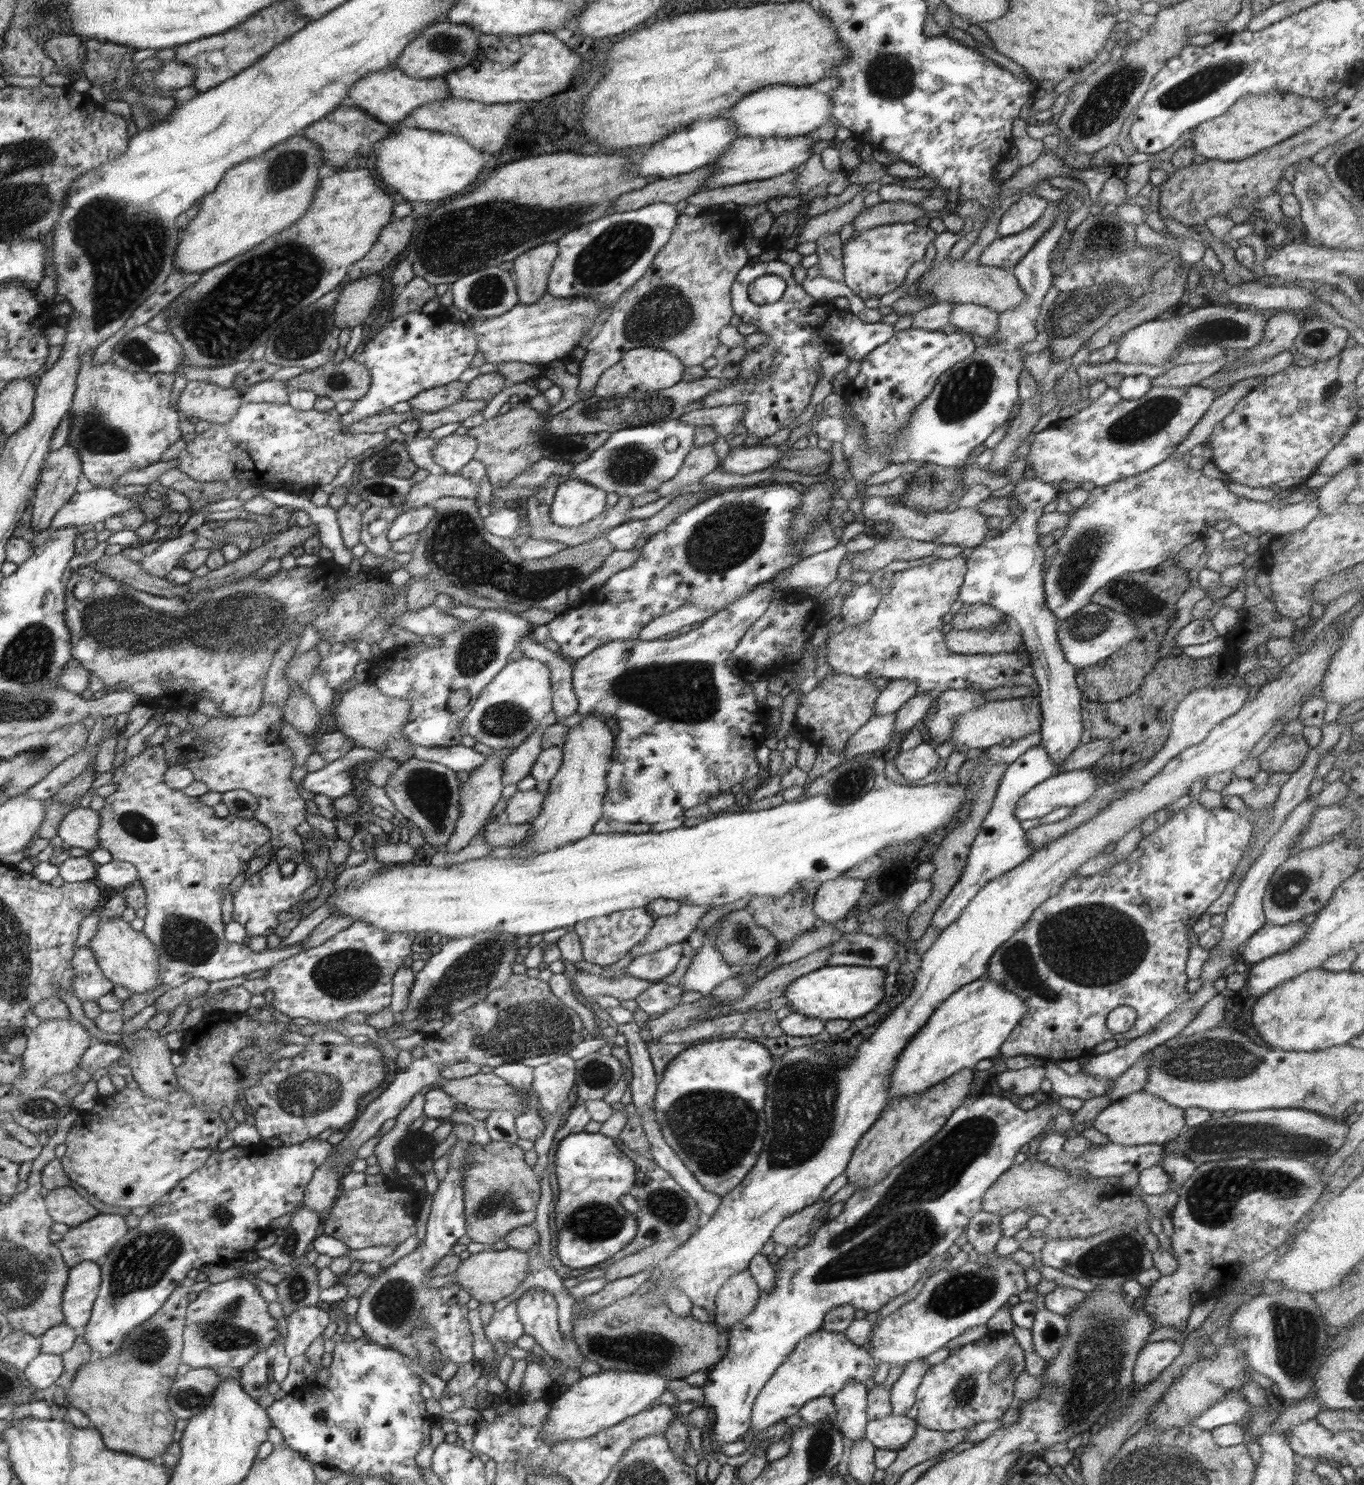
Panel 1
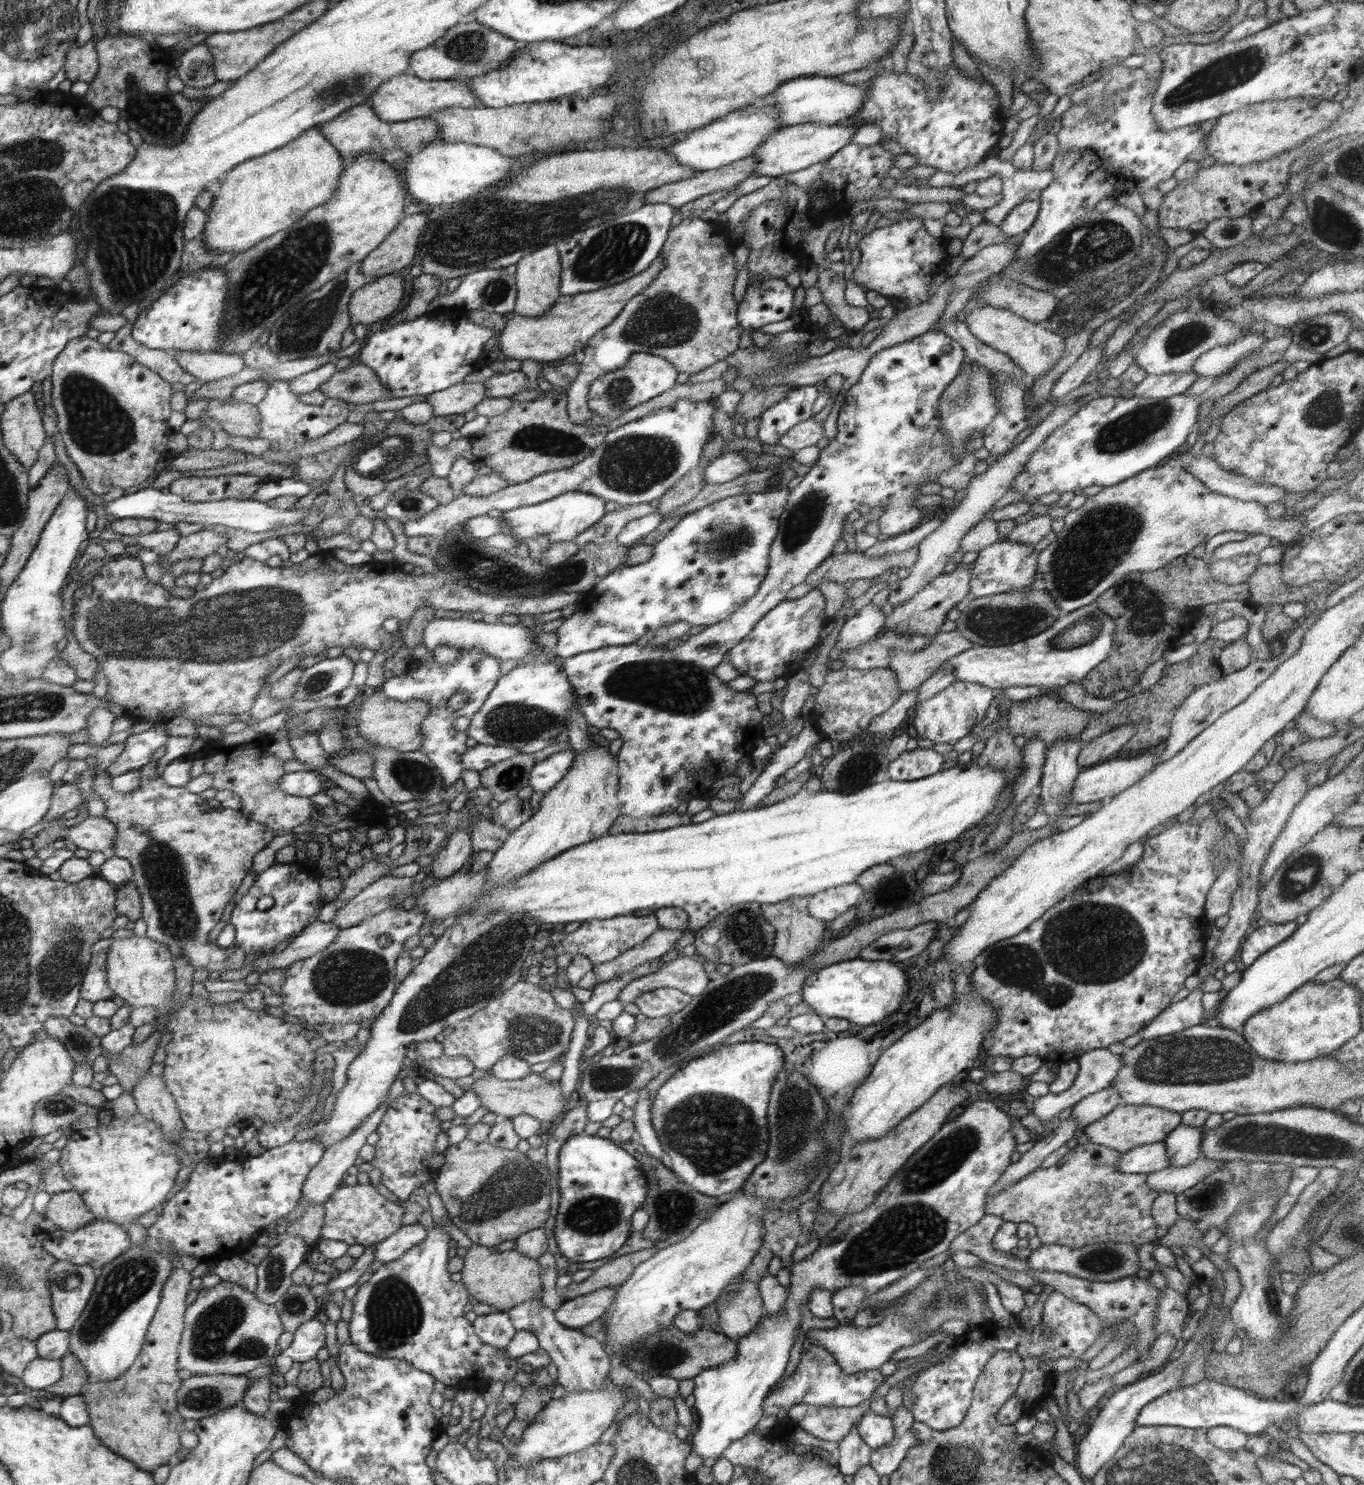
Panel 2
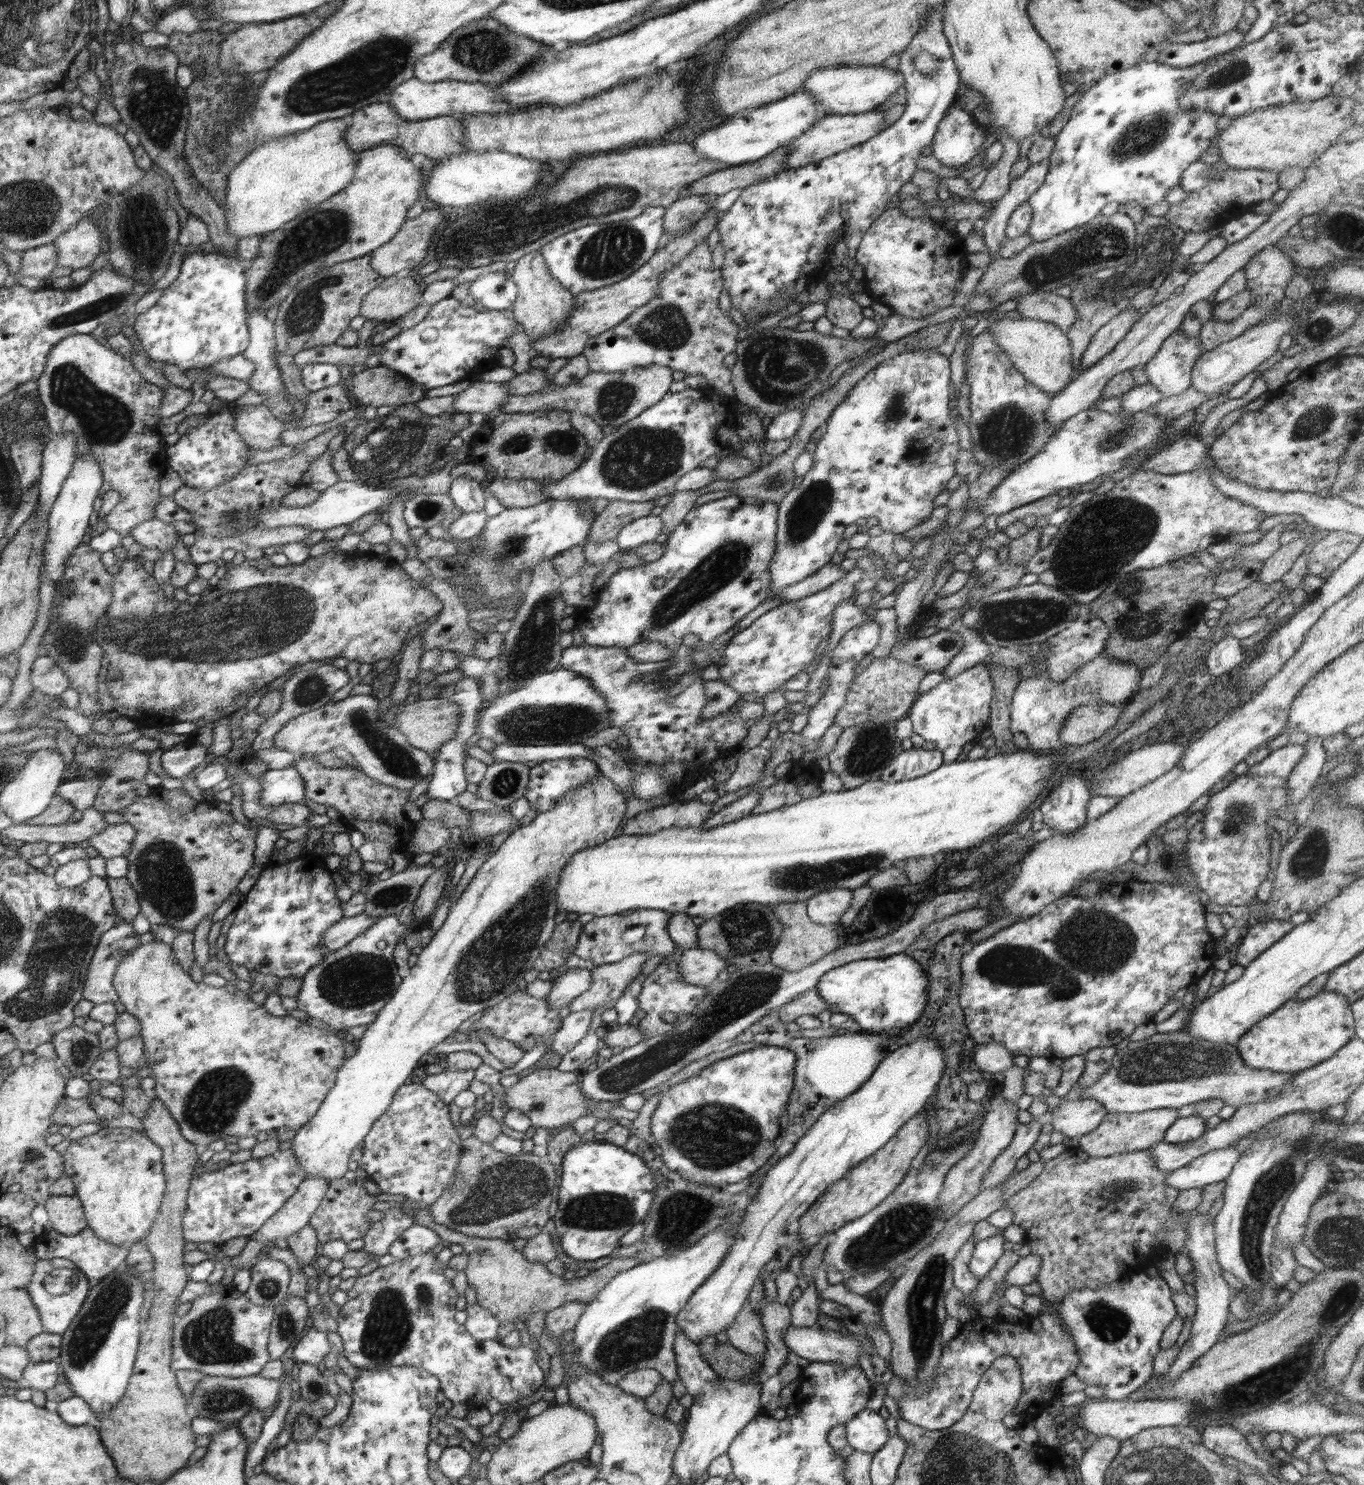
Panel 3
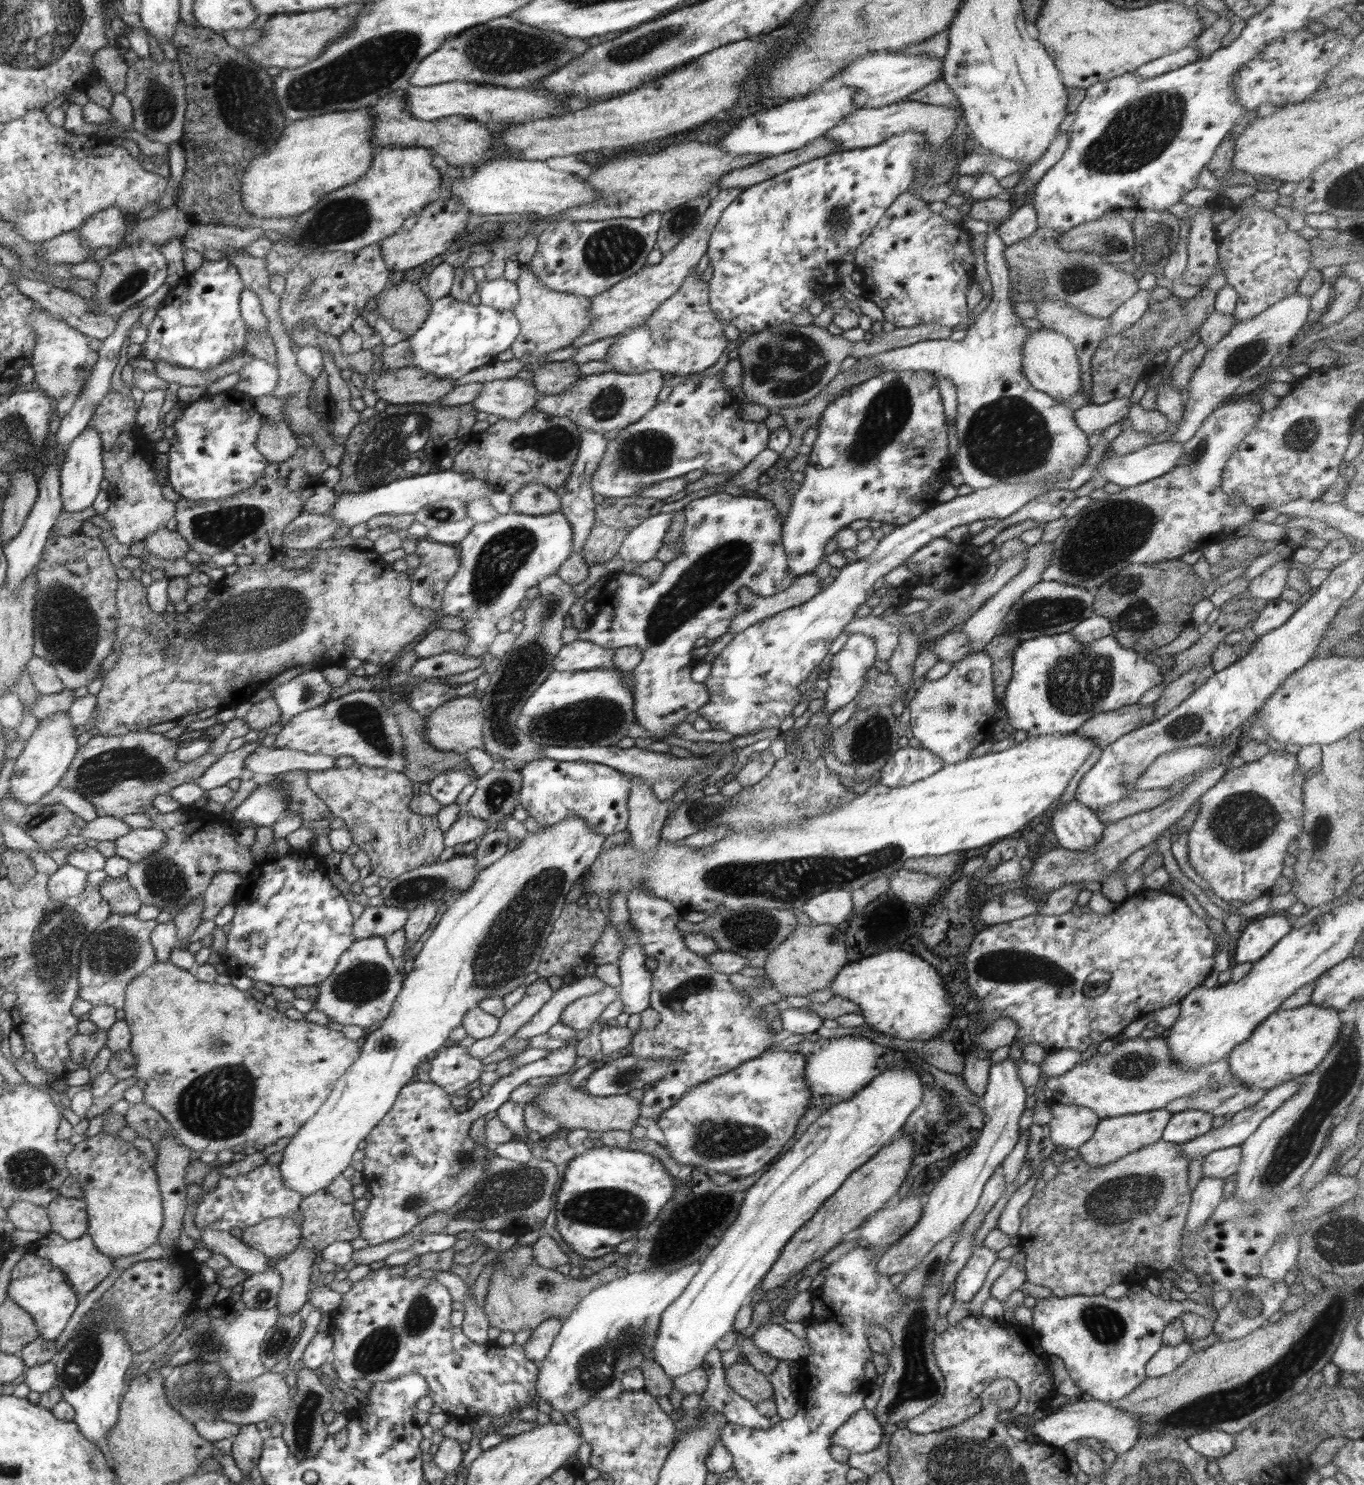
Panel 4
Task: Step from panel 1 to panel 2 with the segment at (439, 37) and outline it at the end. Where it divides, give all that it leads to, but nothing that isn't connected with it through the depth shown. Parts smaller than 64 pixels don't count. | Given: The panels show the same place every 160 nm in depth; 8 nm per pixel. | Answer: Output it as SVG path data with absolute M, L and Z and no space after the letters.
M481 22L458 23L432 47L414 52L410 66L413 75L422 80L459 80L468 83L475 76L482 76L503 66L519 47L520 43L516 40L486 28Z

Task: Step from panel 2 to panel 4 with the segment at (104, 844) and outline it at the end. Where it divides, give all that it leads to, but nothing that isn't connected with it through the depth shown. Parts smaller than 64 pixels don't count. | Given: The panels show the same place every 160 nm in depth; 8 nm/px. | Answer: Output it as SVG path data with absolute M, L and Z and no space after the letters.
M132 828L126 836L114 839L115 854L131 864L142 862L161 850L167 842L167 834L152 828Z

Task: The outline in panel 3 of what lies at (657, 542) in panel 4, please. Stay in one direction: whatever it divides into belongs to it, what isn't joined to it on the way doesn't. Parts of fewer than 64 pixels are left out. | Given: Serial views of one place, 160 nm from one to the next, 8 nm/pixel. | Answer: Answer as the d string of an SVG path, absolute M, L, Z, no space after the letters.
M647 515L625 525L616 537L616 542L624 552L637 552L637 548L649 542L656 542L660 531L665 528L660 516Z

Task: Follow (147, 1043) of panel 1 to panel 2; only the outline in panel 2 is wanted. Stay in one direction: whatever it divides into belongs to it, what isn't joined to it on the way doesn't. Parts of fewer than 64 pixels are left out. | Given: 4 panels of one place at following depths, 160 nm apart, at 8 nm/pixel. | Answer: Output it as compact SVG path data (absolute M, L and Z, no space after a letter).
M148 1070L134 1086L132 1096L137 1105L137 1112L161 1125L165 1140L181 1140L181 1130L185 1122L181 1119L182 1112L178 1108L176 1098L169 1088L166 1088L162 1075L156 1076Z

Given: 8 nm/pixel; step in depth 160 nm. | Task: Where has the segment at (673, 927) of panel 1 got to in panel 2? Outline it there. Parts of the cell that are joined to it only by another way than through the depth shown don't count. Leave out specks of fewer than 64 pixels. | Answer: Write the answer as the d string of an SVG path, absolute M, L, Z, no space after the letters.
M659 927L647 941L620 954L615 960L608 963L596 964L593 967L596 973L596 985L606 983L636 969L652 960L660 959L667 952L673 950L675 943L683 936L686 930L666 930Z

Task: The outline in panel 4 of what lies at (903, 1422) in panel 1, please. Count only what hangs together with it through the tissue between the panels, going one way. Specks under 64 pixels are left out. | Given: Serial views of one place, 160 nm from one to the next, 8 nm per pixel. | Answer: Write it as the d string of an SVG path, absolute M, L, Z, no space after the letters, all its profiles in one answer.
M862 1408L834 1432L832 1445L842 1446L851 1454L864 1454L882 1444L884 1433L873 1412Z

